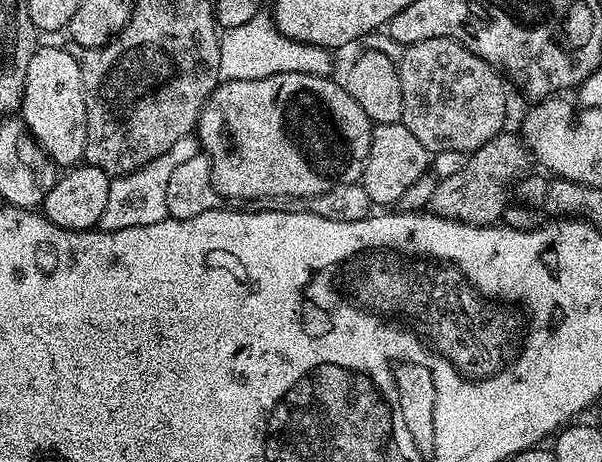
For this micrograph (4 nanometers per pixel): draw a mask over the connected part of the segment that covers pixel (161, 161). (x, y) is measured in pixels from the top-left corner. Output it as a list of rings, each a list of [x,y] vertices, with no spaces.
[[[188,136],[177,140],[169,152],[157,156],[141,169],[134,170],[131,174],[112,177],[109,188],[109,204],[105,212],[101,212],[98,224],[100,230],[120,230],[121,228],[137,228],[145,224],[164,222],[169,217],[165,204],[165,188],[169,185],[169,176],[173,176],[173,168],[179,162],[193,160],[193,156],[201,153],[198,137]]]

